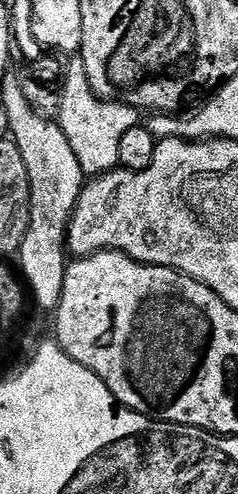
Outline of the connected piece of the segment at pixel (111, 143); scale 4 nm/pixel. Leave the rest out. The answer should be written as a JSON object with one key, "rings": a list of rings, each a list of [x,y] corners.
{"rings":[[[80,58],[71,60],[74,61],[70,65],[67,63],[64,68],[56,123],[64,130],[64,138],[68,138],[68,146],[72,146],[72,154],[76,154],[83,173],[90,178],[102,176],[116,168],[114,116],[124,112],[124,108],[113,100],[100,99],[88,82],[88,70],[84,70],[84,62]]]}

